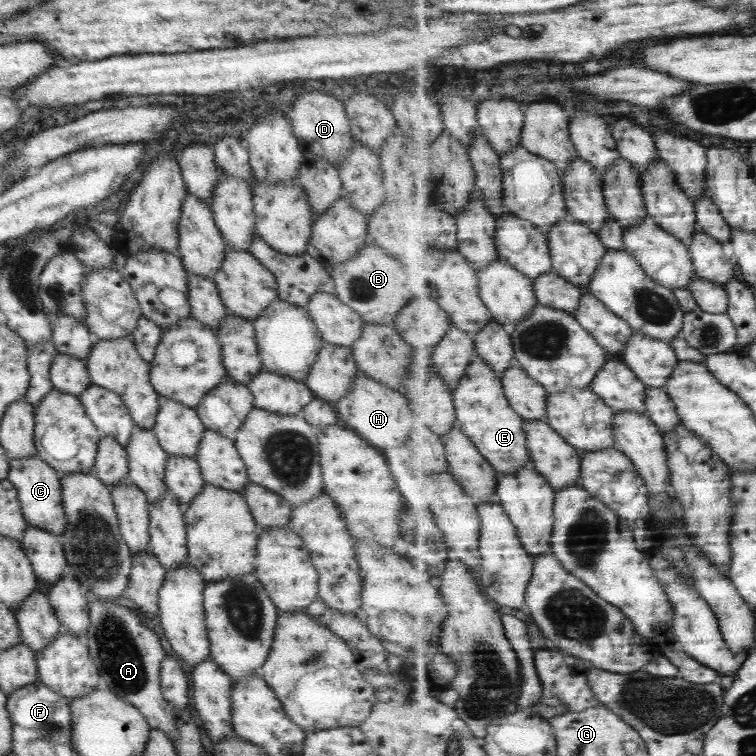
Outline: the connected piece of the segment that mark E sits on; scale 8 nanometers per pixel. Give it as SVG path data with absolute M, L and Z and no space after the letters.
M475 356L473 364L455 391L455 404L461 429L474 444L478 445L487 460L501 475L533 465L529 436L525 429L525 417L509 401L505 394L502 375L493 369L486 358Z

